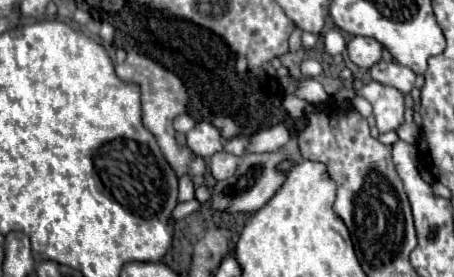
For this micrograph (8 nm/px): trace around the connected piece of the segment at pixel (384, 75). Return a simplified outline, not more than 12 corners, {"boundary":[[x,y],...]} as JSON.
{"boundary":[[378,62],[372,80],[410,94],[416,74],[398,62]]}

